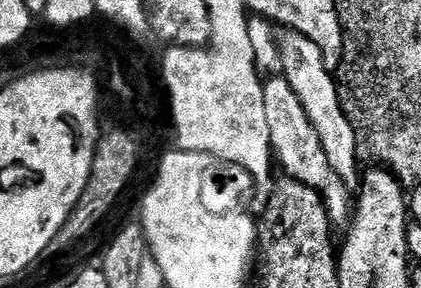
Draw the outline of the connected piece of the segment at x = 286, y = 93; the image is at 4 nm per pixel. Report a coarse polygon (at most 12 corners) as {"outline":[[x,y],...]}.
{"outline":[[283,78],[264,84],[266,126],[285,177],[324,197],[333,225],[354,196]]}

